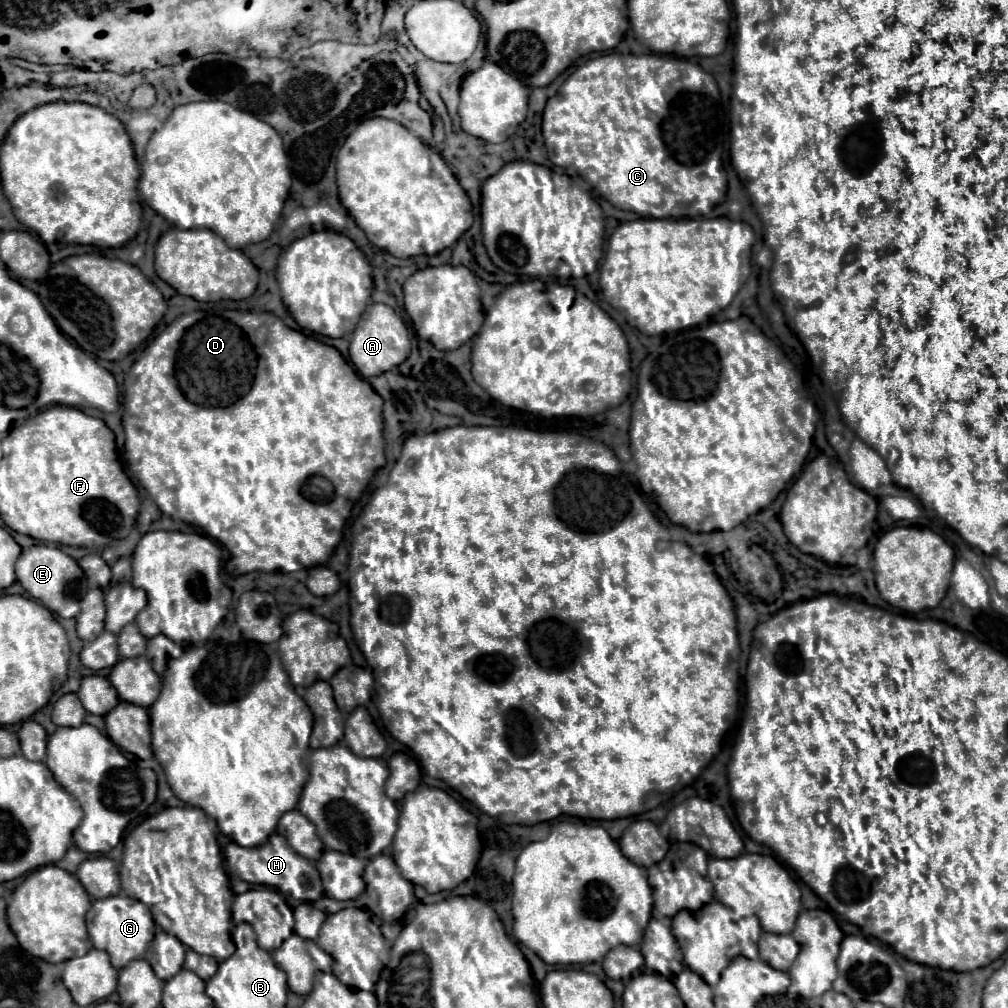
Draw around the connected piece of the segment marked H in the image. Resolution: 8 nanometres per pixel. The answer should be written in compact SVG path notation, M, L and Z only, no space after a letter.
M272 834L266 844L256 846L256 848L244 848L244 846L238 846L236 842L230 842L224 850L224 856L226 856L228 872L242 878L244 882L272 886L272 888L280 890L282 894L288 894L288 896L292 896L296 900L304 900L304 902L314 902L324 894L320 874L318 874L314 862L296 854L288 846L288 842L284 842L284 838L280 834Z

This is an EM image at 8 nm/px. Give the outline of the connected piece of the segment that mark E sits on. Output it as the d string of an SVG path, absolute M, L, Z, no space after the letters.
M44 544L30 546L20 554L16 562L16 580L32 598L62 618L76 618L80 614L80 600L88 592L88 582L78 562L64 554L60 548Z

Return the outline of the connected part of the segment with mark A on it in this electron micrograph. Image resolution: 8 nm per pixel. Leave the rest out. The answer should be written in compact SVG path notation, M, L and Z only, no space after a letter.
M370 304L362 314L350 340L350 360L356 366L356 370L364 378L378 376L402 364L408 356L410 356L410 338L402 318L398 318L396 312L386 304Z

